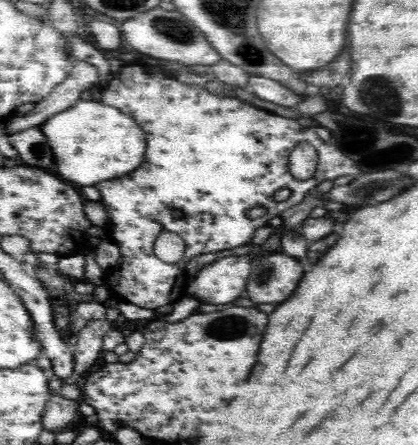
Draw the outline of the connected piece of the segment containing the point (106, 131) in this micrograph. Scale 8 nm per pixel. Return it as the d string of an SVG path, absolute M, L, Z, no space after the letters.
M78 101L74 107L52 115L44 121L39 128L46 134L48 145L54 152L55 172L68 183L77 187L94 185L104 179L114 179L134 171L144 161L146 151L146 133L138 127L132 117L122 113L118 108L106 107L98 101Z

